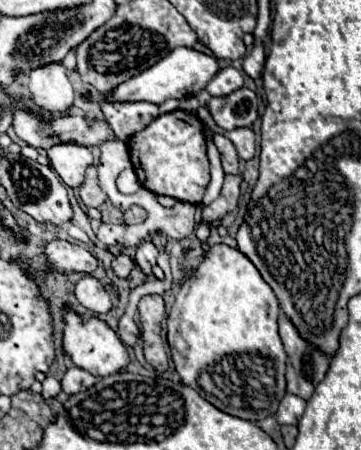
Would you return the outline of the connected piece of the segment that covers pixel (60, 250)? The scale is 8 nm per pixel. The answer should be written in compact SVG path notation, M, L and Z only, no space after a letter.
M52 241L46 245L48 263L58 271L80 271L80 273L94 273L96 257L86 249L72 245L68 241Z

